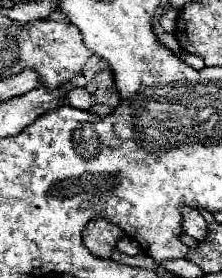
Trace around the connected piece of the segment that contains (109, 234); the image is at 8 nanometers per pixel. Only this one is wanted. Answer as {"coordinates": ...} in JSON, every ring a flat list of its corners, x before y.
{"coordinates":[[93,220,87,224,85,234,83,234,83,244,87,246,87,250,97,256,97,258,105,258,109,260,111,254,117,248,117,242,123,238,121,228,117,228,115,224,107,222,107,220]]}

